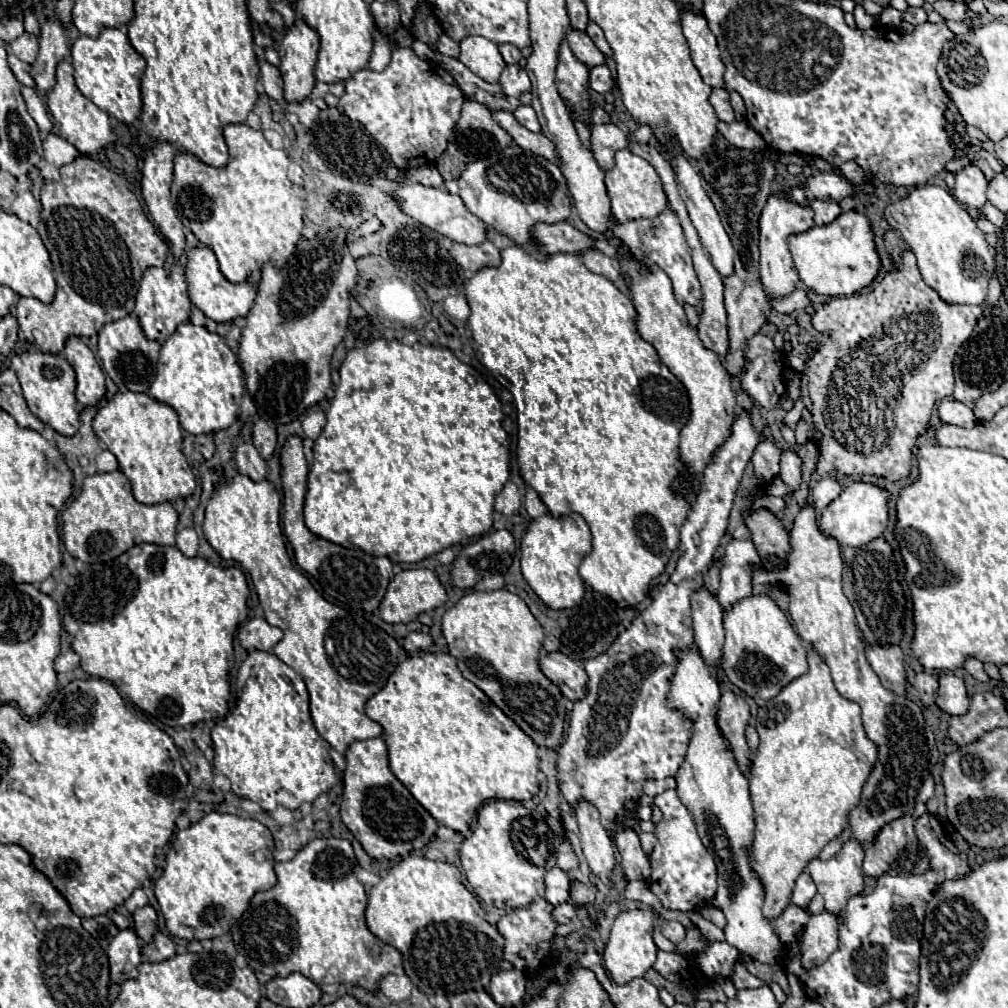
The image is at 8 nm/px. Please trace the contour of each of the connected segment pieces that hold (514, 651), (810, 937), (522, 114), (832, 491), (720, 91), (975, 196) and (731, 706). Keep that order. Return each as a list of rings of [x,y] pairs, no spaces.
[[[494,590],[494,592],[470,592],[460,598],[452,608],[446,610],[442,618],[442,634],[448,640],[450,654],[458,660],[460,672],[474,682],[486,696],[508,716],[512,718],[538,746],[554,748],[562,736],[564,716],[566,716],[566,698],[562,696],[560,688],[548,680],[540,670],[540,652],[544,642],[544,630],[538,620],[528,610],[526,602],[508,592],[508,590]]]
[[[822,912],[818,916],[810,914],[810,920],[802,934],[802,956],[800,964],[804,970],[820,966],[828,956],[838,950],[838,920],[834,914]]]
[[[520,104],[512,114],[514,114],[516,122],[522,124],[524,128],[528,128],[530,132],[540,132],[540,124],[538,124],[538,118],[536,118],[536,112],[532,106]]]
[[[826,476],[826,478],[822,478],[822,480],[816,484],[816,488],[812,490],[812,498],[814,498],[814,504],[822,510],[822,508],[826,508],[840,492],[842,492],[840,482],[838,482],[836,478],[832,478],[832,476]]]
[[[714,88],[708,102],[712,104],[712,108],[716,110],[718,118],[722,122],[734,122],[734,110],[730,106],[730,100],[728,100],[728,92],[724,88]]]
[[[966,166],[962,172],[956,174],[954,198],[970,210],[976,210],[988,202],[986,186],[988,180],[982,174],[982,170],[978,166]]]
[[[730,690],[722,692],[716,712],[716,724],[722,736],[728,740],[734,760],[744,774],[748,774],[752,764],[752,752],[744,738],[744,728],[748,726],[748,720],[750,720],[748,704]]]

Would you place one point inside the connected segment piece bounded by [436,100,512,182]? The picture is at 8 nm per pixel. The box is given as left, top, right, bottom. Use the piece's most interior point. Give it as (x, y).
(477, 135)

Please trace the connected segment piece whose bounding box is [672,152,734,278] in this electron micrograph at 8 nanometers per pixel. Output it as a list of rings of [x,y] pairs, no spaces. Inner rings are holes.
[[[672,152],[672,168],[676,172],[676,178],[678,178],[678,192],[682,194],[682,200],[686,202],[686,208],[688,208],[688,214],[690,214],[690,220],[694,224],[694,228],[698,230],[698,236],[700,236],[700,242],[702,246],[706,248],[706,252],[710,254],[710,260],[712,260],[712,266],[718,270],[718,274],[722,278],[730,276],[734,272],[734,248],[732,248],[732,242],[730,242],[730,236],[726,234],[722,222],[720,222],[720,216],[716,212],[716,208],[712,206],[704,186],[702,186],[702,178],[698,172],[694,172],[694,168],[688,164],[688,160],[678,154],[678,152]]]

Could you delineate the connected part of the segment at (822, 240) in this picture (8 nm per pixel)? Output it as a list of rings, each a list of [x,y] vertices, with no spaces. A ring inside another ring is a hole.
[[[844,212],[830,226],[814,226],[808,232],[790,236],[788,244],[802,284],[816,294],[854,294],[868,286],[882,266],[874,246],[870,220],[860,212]]]

